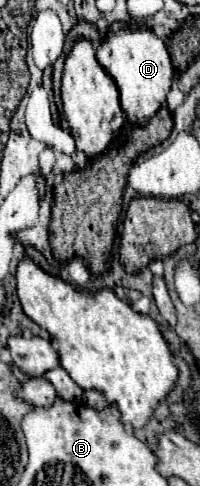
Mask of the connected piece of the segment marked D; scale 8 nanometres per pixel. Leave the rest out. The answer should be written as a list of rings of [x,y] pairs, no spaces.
[[[122,28],[114,34],[108,34],[108,38],[96,50],[96,60],[116,82],[120,92],[120,106],[130,124],[144,126],[166,104],[174,68],[164,42],[152,30]]]

